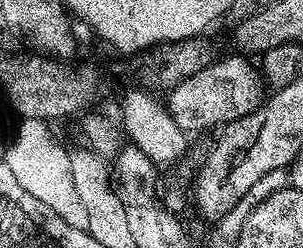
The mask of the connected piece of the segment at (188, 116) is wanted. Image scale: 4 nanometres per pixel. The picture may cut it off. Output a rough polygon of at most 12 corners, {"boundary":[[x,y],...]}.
{"boundary":[[250,56],[214,60],[169,90],[183,133],[218,130],[259,108]]}

